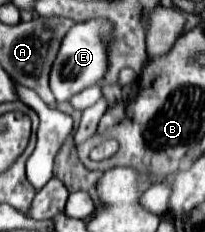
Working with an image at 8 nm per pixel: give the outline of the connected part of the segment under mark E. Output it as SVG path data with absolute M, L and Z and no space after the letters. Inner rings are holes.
M89 20L89 22L81 22L75 24L67 36L63 38L61 50L55 58L53 70L51 70L51 90L57 98L57 102L67 102L71 96L75 96L77 92L93 86L93 84L101 84L103 78L107 76L109 64L107 64L107 38L113 32L113 24L109 20Z

